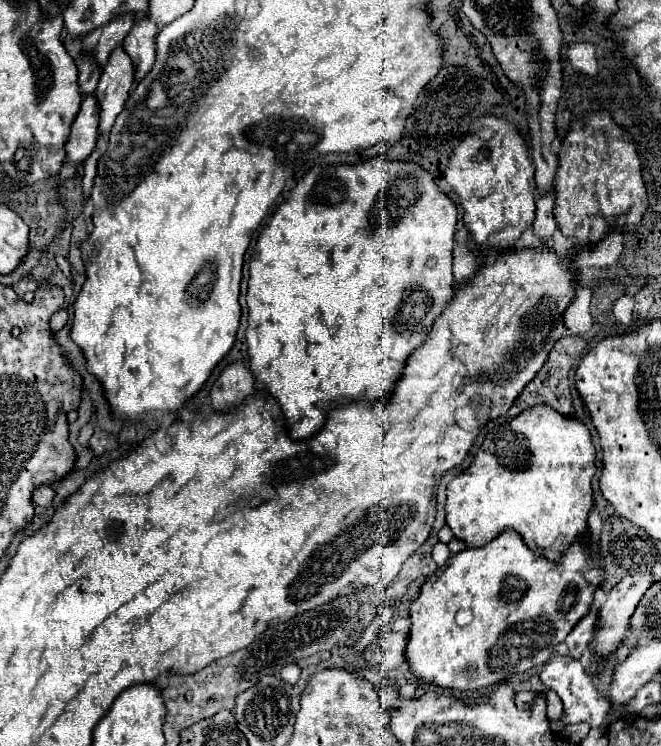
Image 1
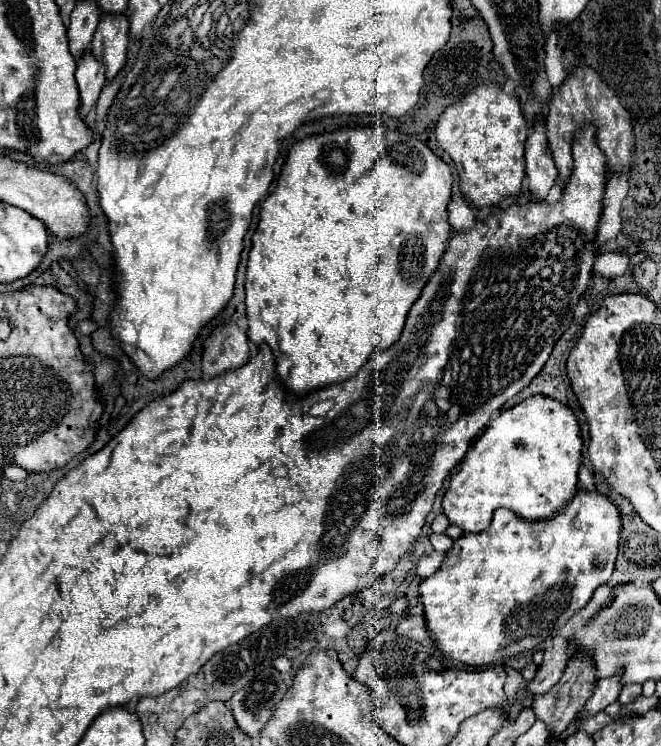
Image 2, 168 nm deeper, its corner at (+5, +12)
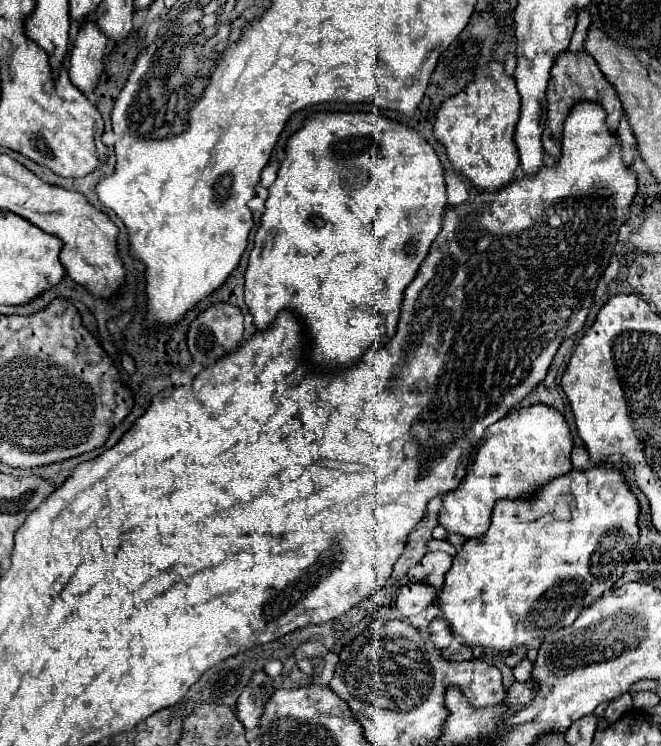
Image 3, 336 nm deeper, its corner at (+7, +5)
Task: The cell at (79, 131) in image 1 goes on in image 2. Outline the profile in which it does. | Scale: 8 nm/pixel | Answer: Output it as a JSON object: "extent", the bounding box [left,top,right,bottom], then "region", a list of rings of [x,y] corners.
{"extent":[75,52,105,118],"region":[[[87,52],[87,60],[77,60],[75,78],[79,84],[79,96],[81,96],[79,116],[85,118],[89,110],[95,106],[95,102],[99,100],[101,88],[105,86],[103,66],[91,56],[91,52]]]}

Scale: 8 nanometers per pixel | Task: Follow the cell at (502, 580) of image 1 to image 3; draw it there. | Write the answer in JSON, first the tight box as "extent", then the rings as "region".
{"extent":[439,463,641,649],"region":[[[613,463],[595,465],[593,469],[585,469],[585,471],[571,469],[567,475],[555,477],[555,479],[547,481],[545,485],[541,485],[529,499],[525,497],[525,499],[497,501],[495,509],[493,509],[493,519],[491,519],[489,531],[479,539],[467,539],[463,549],[455,555],[449,573],[445,575],[445,587],[439,593],[439,605],[441,605],[443,617],[451,623],[453,633],[459,635],[465,645],[469,645],[469,647],[481,645],[485,649],[511,649],[515,645],[523,645],[531,637],[533,631],[537,631],[537,635],[541,635],[545,631],[557,631],[561,627],[569,627],[585,607],[589,607],[593,601],[597,601],[625,573],[625,567],[631,561],[633,551],[639,543],[639,525],[637,525],[639,509],[641,509],[639,499],[633,495],[633,491],[625,483],[621,469],[613,467]]]}

